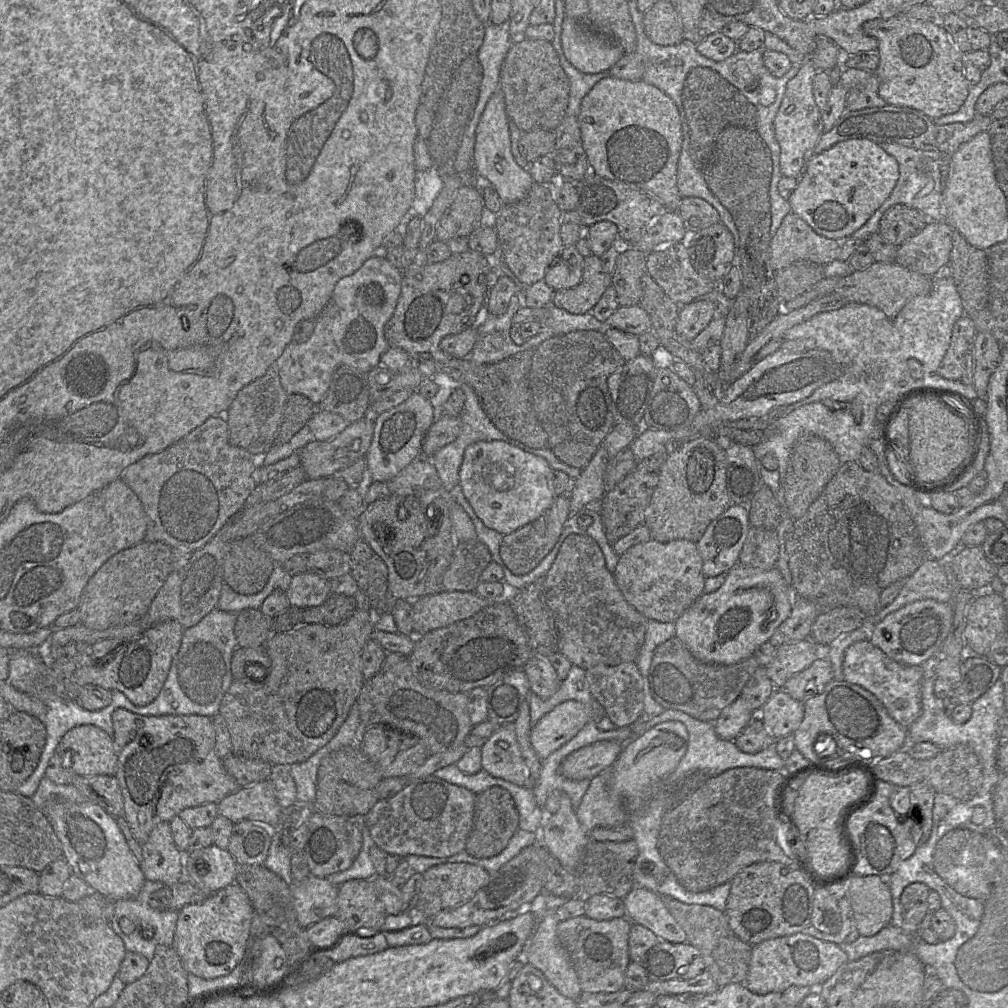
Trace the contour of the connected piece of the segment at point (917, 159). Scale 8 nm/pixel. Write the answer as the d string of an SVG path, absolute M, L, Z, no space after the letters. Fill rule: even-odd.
M881 143L879 145L897 160L899 178L886 200L850 237L866 239L873 233L877 233L881 217L889 207L895 204L905 204L914 207L924 213L930 221L944 220L941 177L943 154L937 150L921 150L898 143Z

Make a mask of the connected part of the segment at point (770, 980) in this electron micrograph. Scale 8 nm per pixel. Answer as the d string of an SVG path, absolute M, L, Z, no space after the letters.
M798 932L752 945L751 960L744 985L752 993L759 995L782 993L791 986L817 988L847 961L849 960L842 946Z

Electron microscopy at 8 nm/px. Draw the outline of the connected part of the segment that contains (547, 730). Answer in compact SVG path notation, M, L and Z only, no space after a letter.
M564 701L532 726L530 742L540 760L544 760L572 739L589 721L604 715L605 709L599 702L592 704L592 710L588 710L578 701Z

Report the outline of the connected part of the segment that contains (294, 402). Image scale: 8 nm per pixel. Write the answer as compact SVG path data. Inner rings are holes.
M288 395L274 444L288 442L308 424L316 411L317 406L306 396Z

